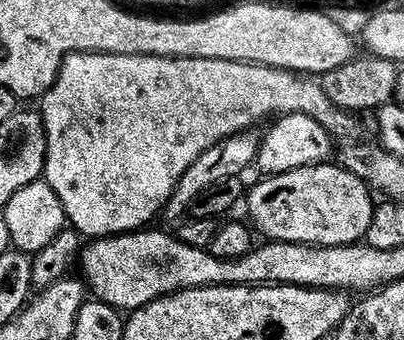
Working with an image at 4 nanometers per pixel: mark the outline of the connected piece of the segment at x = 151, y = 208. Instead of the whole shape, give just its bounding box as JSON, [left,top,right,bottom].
[43,52,277,238]

